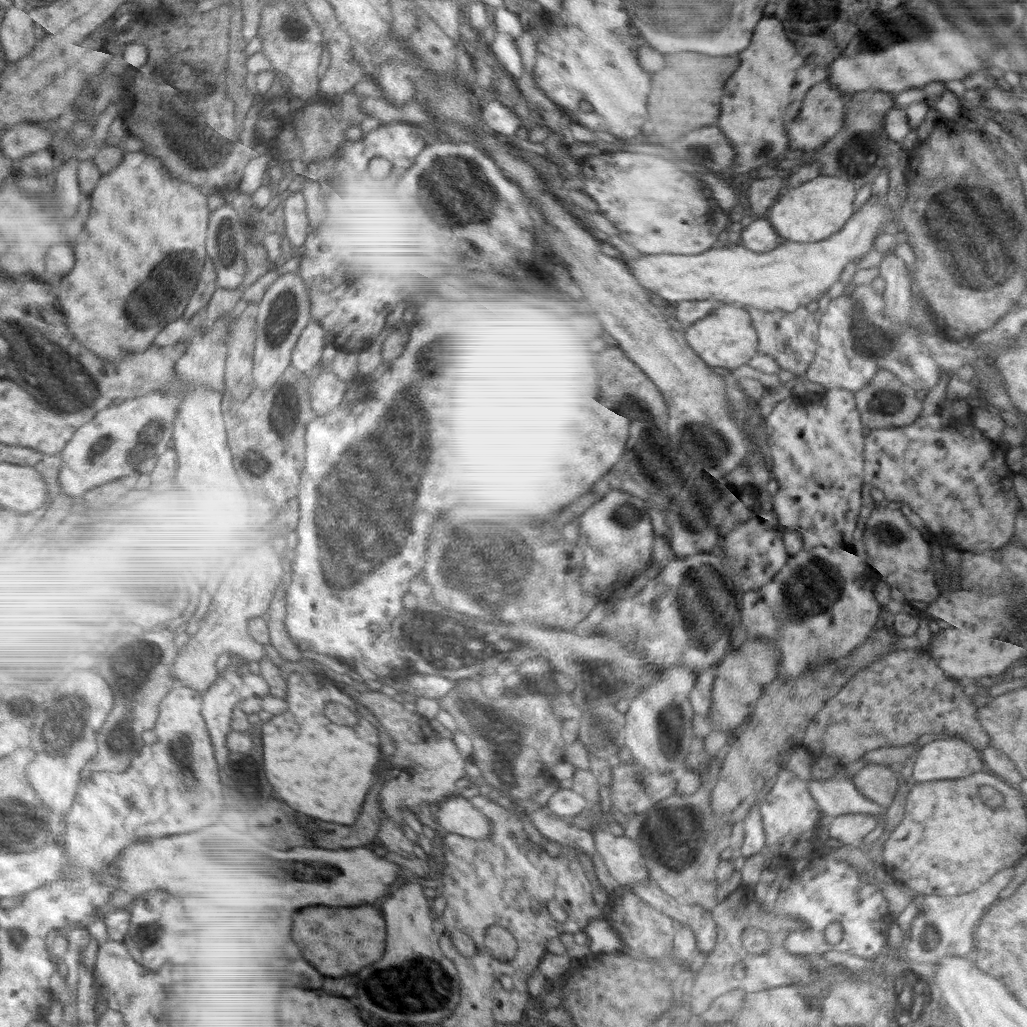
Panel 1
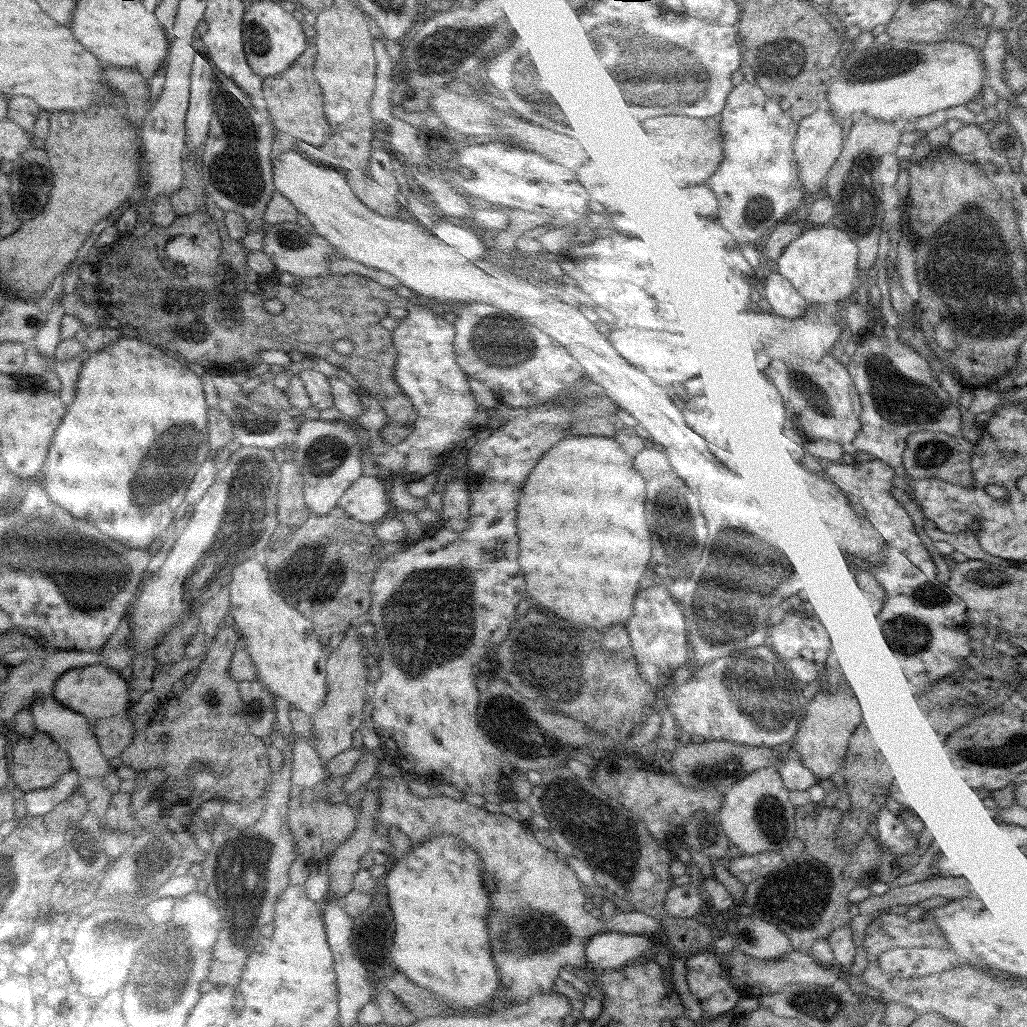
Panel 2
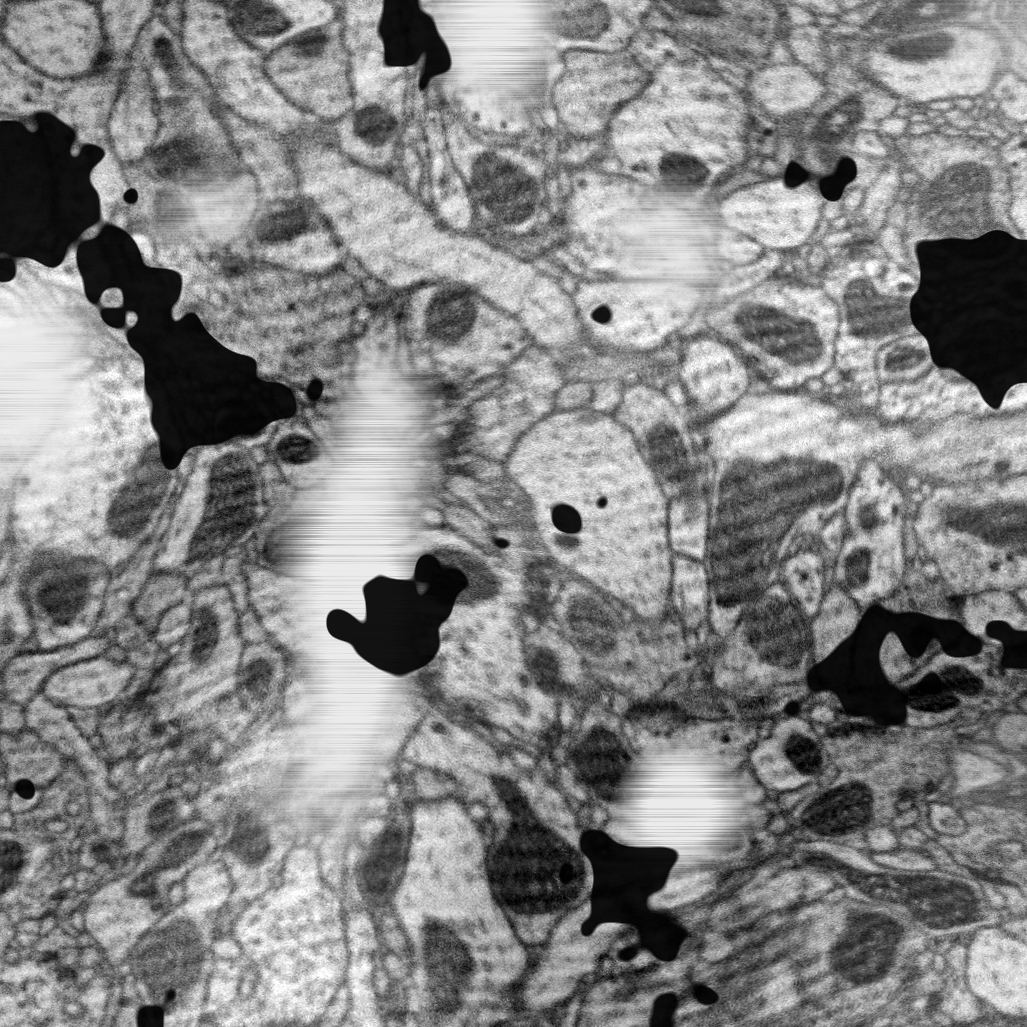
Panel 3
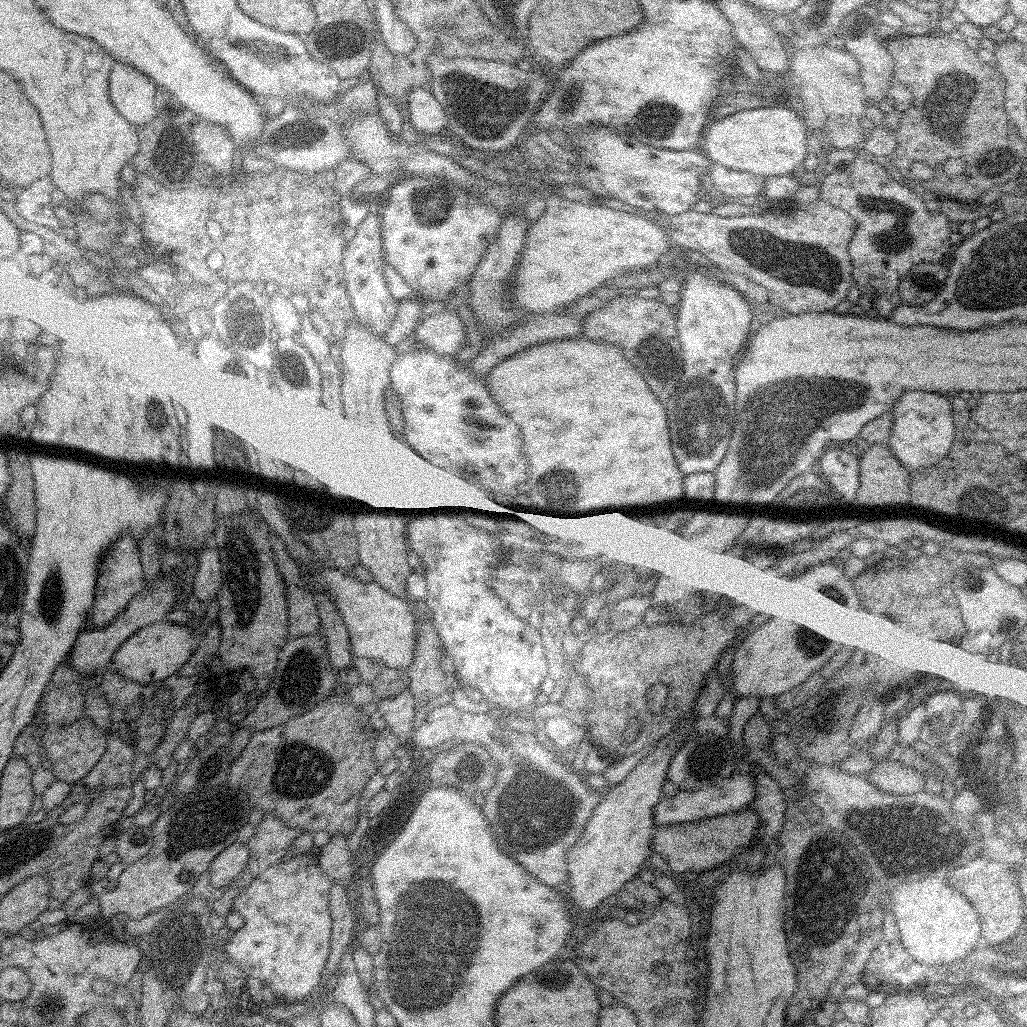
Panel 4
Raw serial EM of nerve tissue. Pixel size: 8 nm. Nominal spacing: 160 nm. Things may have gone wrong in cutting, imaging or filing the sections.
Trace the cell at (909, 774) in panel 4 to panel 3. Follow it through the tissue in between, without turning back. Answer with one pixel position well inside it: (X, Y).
(905, 859)

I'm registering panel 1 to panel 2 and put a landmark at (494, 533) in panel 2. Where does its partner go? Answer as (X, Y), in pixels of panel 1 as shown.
(432, 415)

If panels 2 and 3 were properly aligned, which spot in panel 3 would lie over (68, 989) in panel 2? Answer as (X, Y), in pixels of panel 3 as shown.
(84, 969)

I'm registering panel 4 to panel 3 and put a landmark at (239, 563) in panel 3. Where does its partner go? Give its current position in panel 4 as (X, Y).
(259, 526)

